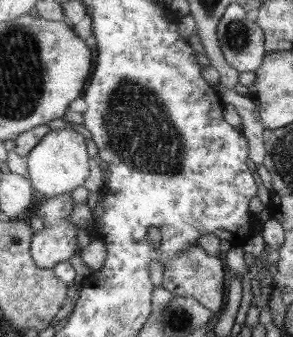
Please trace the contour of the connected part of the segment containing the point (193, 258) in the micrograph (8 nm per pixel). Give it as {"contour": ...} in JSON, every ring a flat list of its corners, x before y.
{"contour":[[200,246,188,247,172,259,165,261,162,287,173,295,193,296,205,308,219,313,223,308,223,291,225,289,225,271,221,259,211,257]]}

